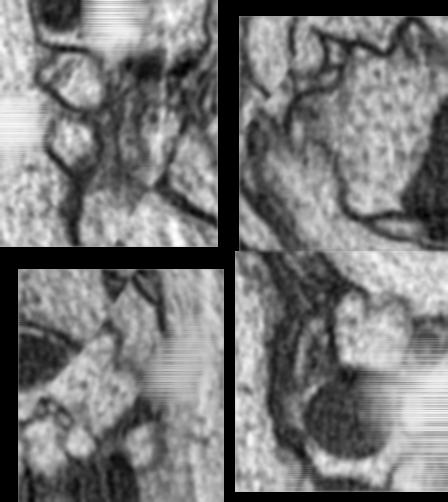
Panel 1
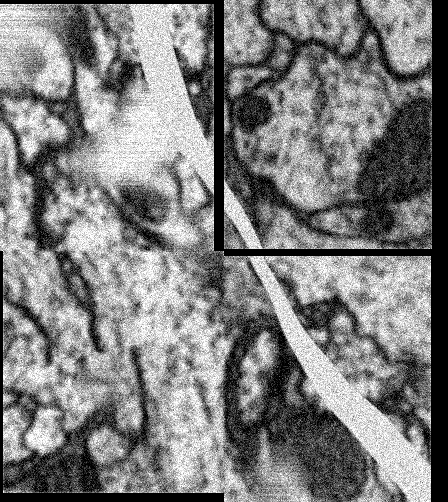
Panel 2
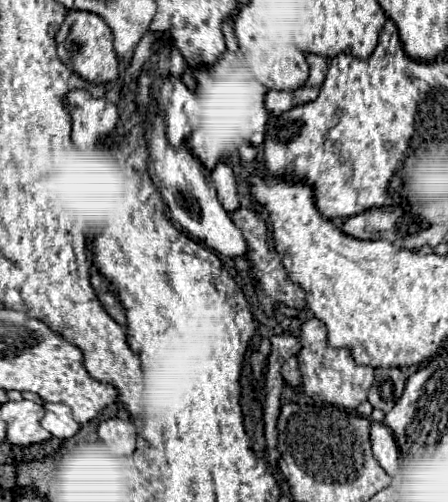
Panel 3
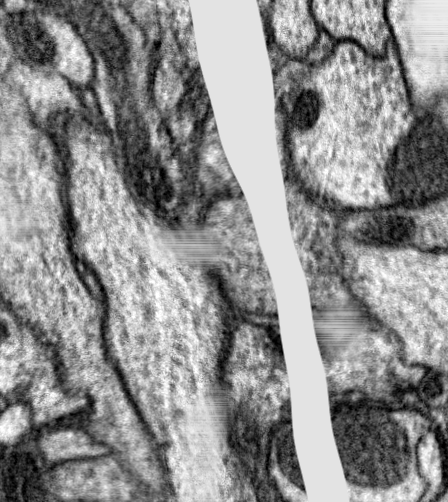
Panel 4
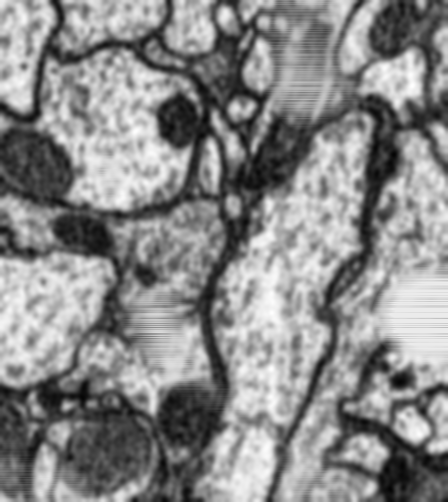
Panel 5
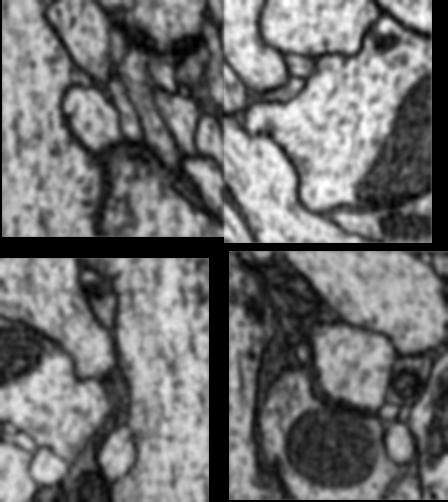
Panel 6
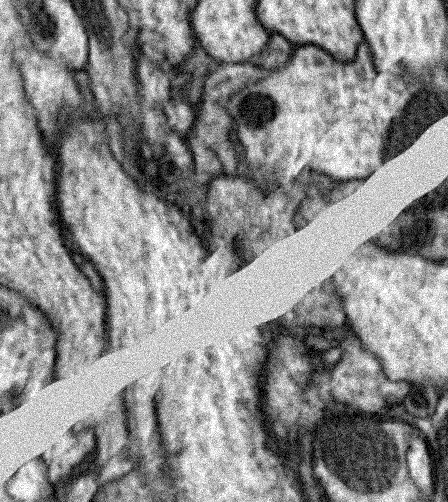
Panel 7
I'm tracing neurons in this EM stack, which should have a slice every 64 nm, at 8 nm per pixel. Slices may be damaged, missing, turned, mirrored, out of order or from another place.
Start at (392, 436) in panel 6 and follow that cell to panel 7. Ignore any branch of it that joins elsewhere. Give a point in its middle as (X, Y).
(420, 463)

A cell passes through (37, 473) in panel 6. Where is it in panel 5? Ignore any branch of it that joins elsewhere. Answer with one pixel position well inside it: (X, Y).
(409, 424)

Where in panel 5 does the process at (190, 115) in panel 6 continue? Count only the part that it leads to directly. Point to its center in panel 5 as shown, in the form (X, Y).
(257, 70)

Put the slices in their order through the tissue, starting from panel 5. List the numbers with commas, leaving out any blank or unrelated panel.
5, 4, 7, 2, 3, 1, 6

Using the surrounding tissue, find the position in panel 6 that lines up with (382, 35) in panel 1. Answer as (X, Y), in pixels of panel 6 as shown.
(352, 39)

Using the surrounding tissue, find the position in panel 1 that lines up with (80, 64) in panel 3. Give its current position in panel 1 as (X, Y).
(61, 92)

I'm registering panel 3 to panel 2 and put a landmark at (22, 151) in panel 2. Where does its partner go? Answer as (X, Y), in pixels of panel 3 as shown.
(75, 134)

